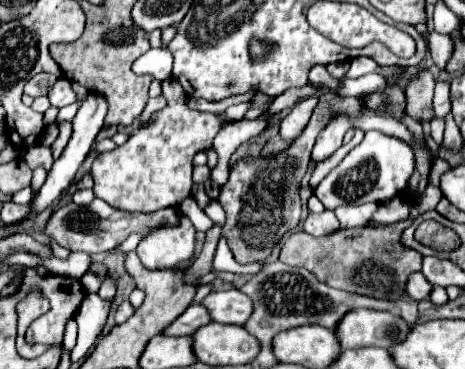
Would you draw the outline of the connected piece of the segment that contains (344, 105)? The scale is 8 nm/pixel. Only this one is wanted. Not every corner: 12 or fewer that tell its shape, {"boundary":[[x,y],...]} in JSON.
{"boundary":[[318,98],[300,138],[230,166],[218,200],[238,264],[268,258],[300,224],[316,136],[360,98]]}

